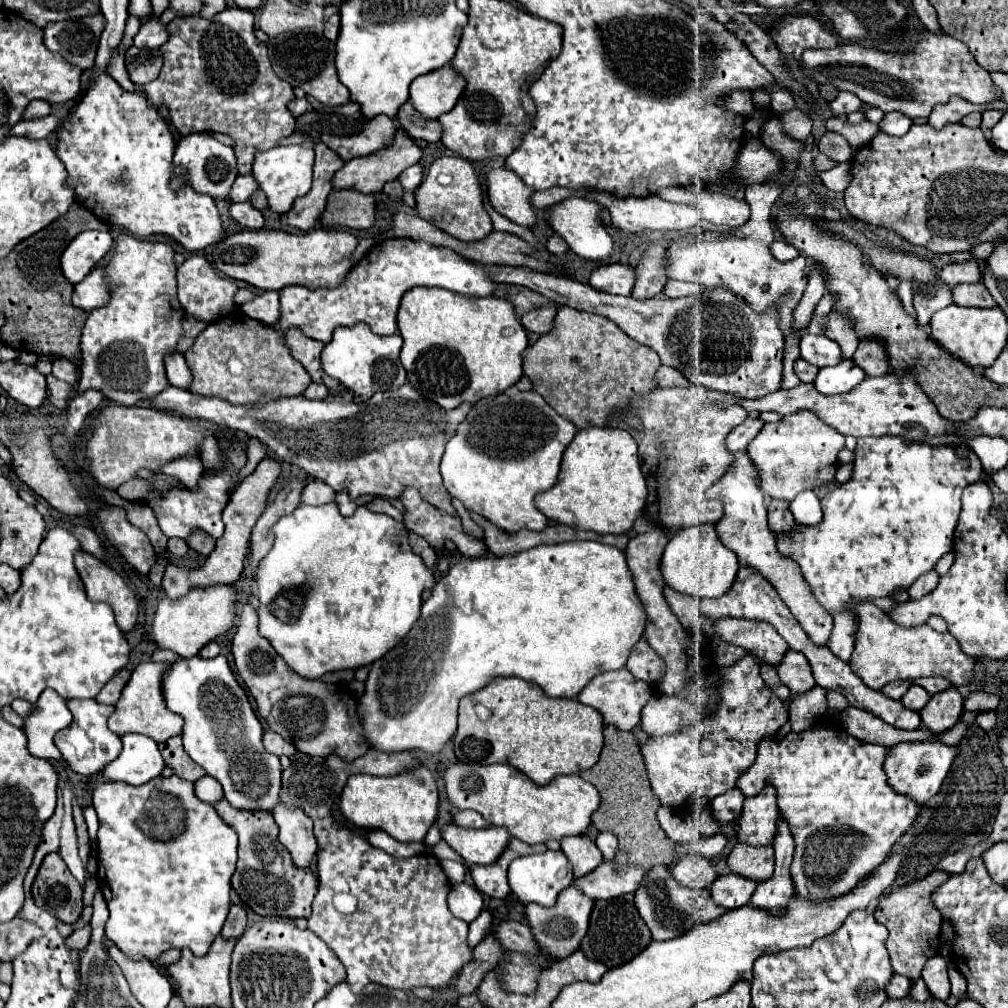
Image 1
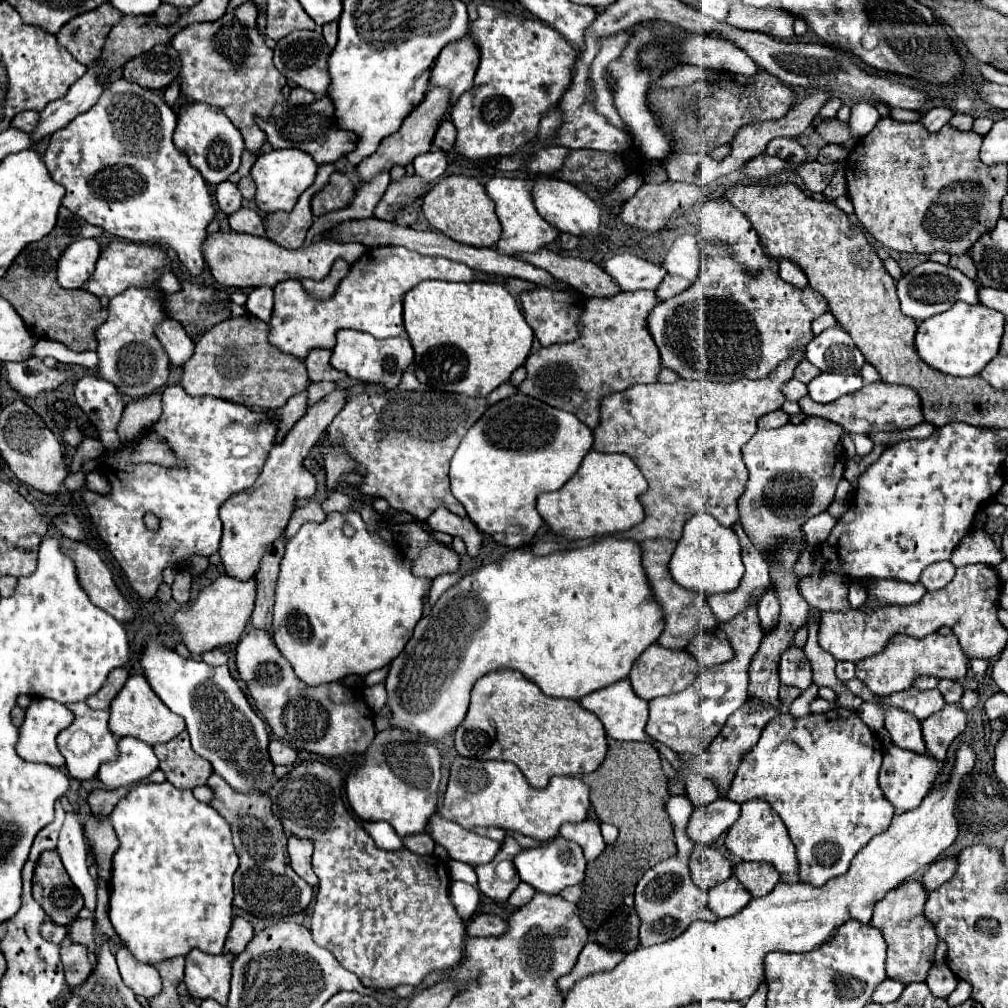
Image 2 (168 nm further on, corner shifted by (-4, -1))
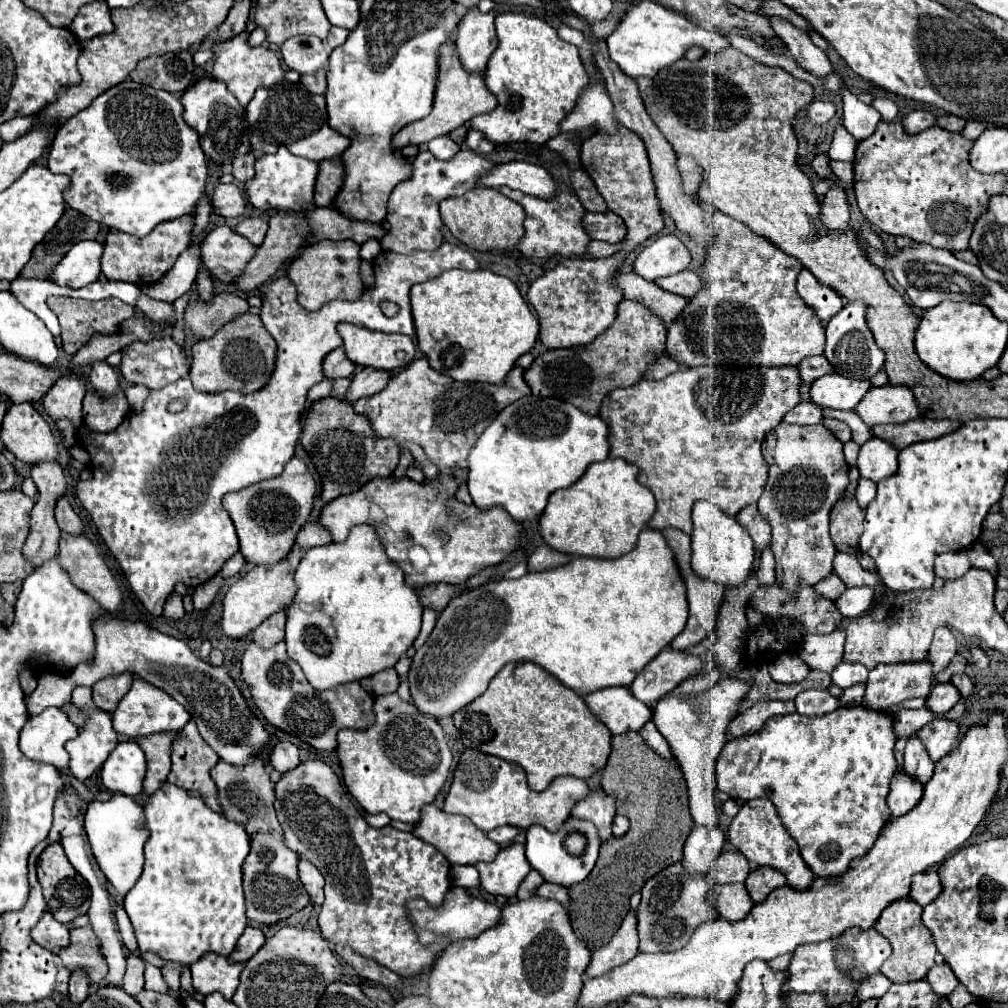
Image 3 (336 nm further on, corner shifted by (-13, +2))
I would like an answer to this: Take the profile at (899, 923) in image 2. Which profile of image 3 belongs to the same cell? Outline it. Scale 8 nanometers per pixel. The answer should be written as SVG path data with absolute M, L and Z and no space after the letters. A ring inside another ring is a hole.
M904 898L904 900L896 900L892 902L892 906L888 906L874 930L880 932L892 946L892 954L890 958L884 962L884 966L880 968L880 972L892 980L892 982L910 982L910 980L922 980L926 978L928 970L934 966L934 956L936 956L936 946L934 946L934 938L932 938L932 932L922 924L922 908L910 900L910 898Z

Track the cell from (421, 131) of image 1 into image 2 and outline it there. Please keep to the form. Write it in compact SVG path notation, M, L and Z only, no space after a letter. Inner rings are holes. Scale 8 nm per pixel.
M445 119L437 127L437 133L433 137L433 145L439 147L439 149L443 149L443 151L451 151L453 143L455 143L455 137L457 137L457 131L455 131L453 123L449 119Z

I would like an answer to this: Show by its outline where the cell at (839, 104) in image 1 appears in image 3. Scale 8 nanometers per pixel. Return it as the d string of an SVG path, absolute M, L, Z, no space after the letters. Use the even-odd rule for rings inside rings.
M822 100L812 102L812 104L808 106L808 110L806 110L806 116L808 116L808 120L810 120L812 124L826 124L834 114L836 114L834 104L822 102Z

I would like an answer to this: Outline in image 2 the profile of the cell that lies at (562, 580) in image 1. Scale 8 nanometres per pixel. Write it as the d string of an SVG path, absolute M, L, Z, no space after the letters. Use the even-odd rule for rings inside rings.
M601 539L593 545L587 547L579 547L579 549L565 549L565 551L557 551L557 553L549 553L549 555L533 555L529 551L529 547L515 547L515 549L507 549L503 559L497 563L487 563L481 565L479 569L463 575L459 579L457 585L453 585L451 589L447 589L439 601L433 605L429 617L421 617L421 621L415 627L413 637L409 639L409 643L405 645L405 649L389 663L389 673L385 679L385 689L387 689L387 707L391 709L391 725L403 731L411 731L411 733L419 733L425 735L431 743L441 741L447 733L453 733L465 719L467 713L467 705L469 705L469 693L471 687L477 679L481 679L483 675L491 673L491 671L501 671L501 669L513 669L523 673L527 679L531 679L533 683L539 685L539 689L545 695L551 697L565 697L565 699L581 699L583 695L603 689L607 685L611 685L613 681L619 681L623 677L629 675L633 661L651 645L657 641L657 637L663 631L663 611L659 607L659 603L653 599L651 595L651 587L647 585L647 577L645 571L641 567L641 549L639 543L635 541L621 541L621 539Z

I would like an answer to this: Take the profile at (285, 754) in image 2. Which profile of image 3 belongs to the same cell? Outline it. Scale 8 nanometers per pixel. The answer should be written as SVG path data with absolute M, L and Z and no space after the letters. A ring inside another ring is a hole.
M278 742L272 752L270 752L270 764L274 770L278 770L280 774L296 768L300 764L300 756L298 756L298 748L292 742Z

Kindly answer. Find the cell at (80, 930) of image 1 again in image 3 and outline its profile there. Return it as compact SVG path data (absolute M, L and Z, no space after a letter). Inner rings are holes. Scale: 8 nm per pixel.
M82 970L72 972L72 976L70 976L70 992L68 992L70 1002L76 1004L76 1006L78 1006L80 1002L84 1002L84 998L88 996L88 988L90 988L88 976L86 976Z

